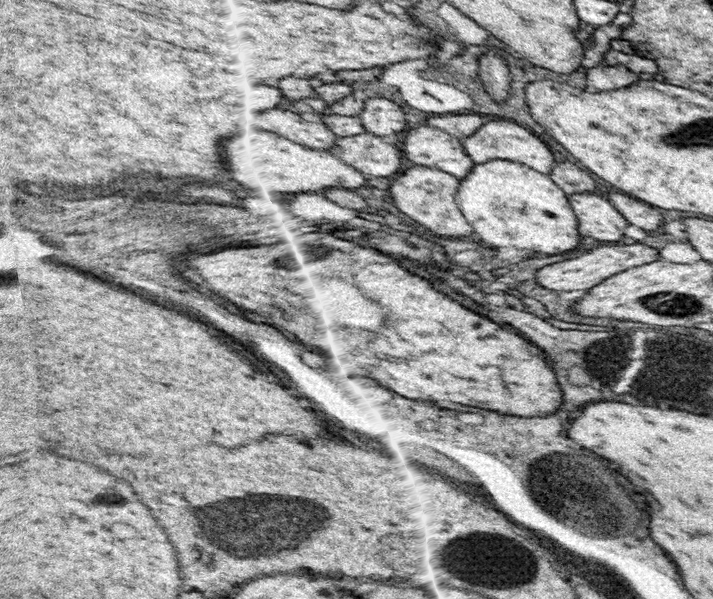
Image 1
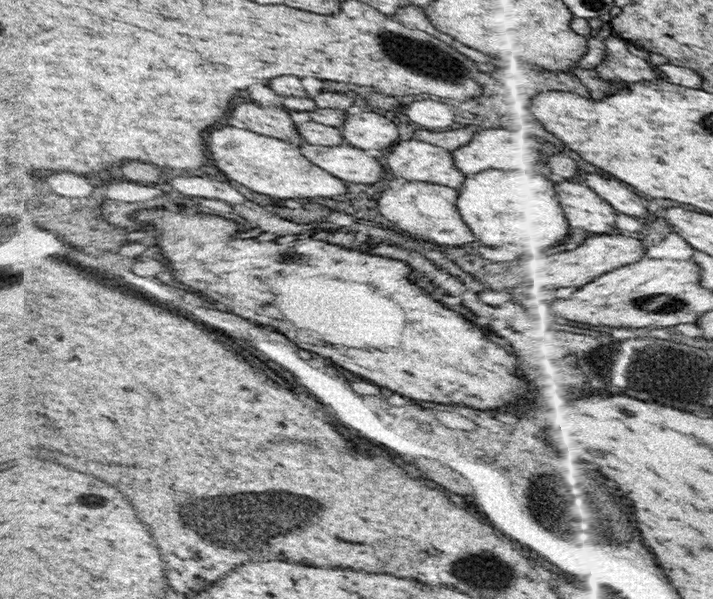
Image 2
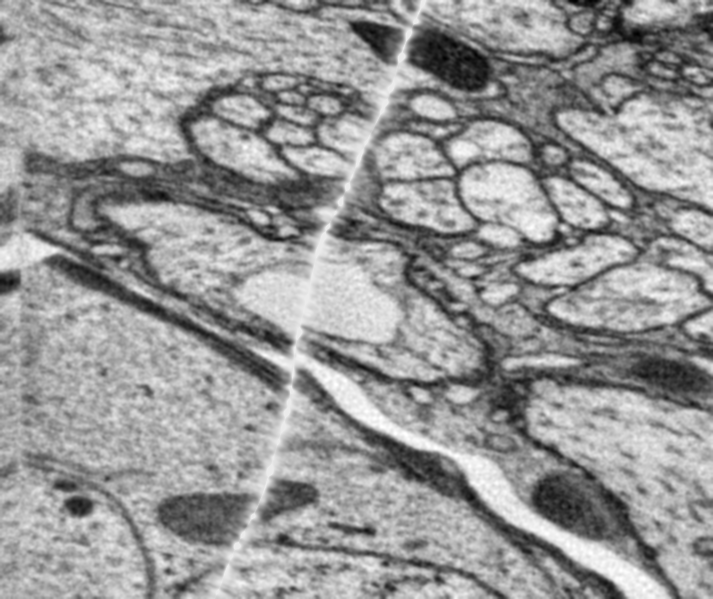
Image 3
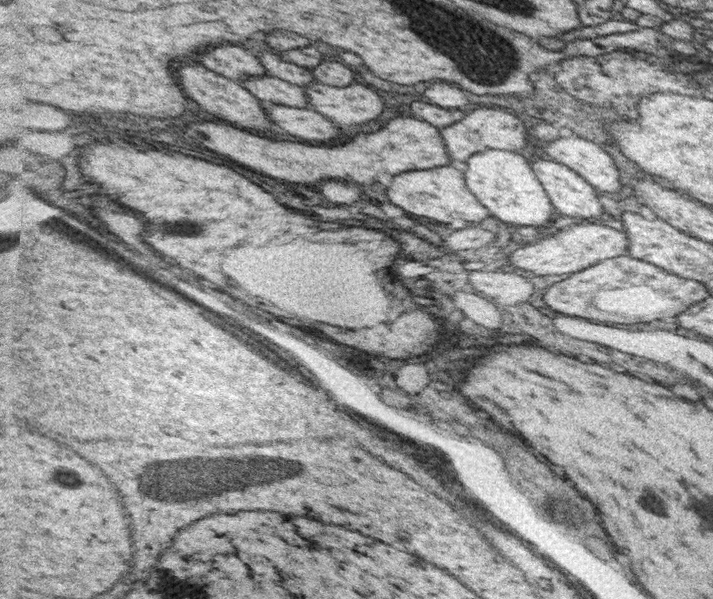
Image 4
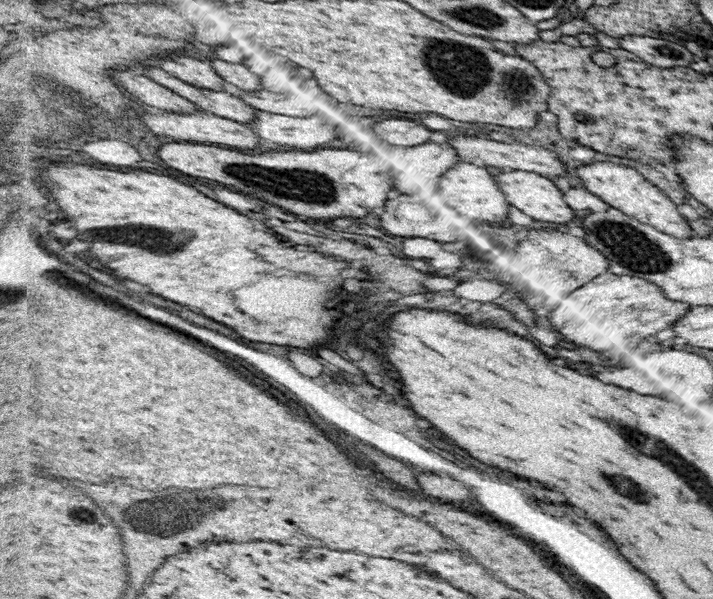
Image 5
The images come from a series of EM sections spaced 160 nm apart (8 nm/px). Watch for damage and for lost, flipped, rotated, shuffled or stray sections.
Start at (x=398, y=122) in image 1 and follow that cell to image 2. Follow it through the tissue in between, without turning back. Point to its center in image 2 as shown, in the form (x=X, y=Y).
(x=368, y=130)

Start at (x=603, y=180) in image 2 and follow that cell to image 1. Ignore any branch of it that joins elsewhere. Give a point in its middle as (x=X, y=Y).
(x=641, y=216)

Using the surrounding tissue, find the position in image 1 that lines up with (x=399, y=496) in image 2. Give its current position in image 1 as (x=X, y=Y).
(x=404, y=498)

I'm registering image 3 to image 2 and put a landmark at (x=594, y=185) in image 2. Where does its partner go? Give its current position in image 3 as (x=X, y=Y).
(x=597, y=184)

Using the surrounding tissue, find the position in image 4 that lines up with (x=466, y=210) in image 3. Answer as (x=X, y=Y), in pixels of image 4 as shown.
(x=472, y=199)

